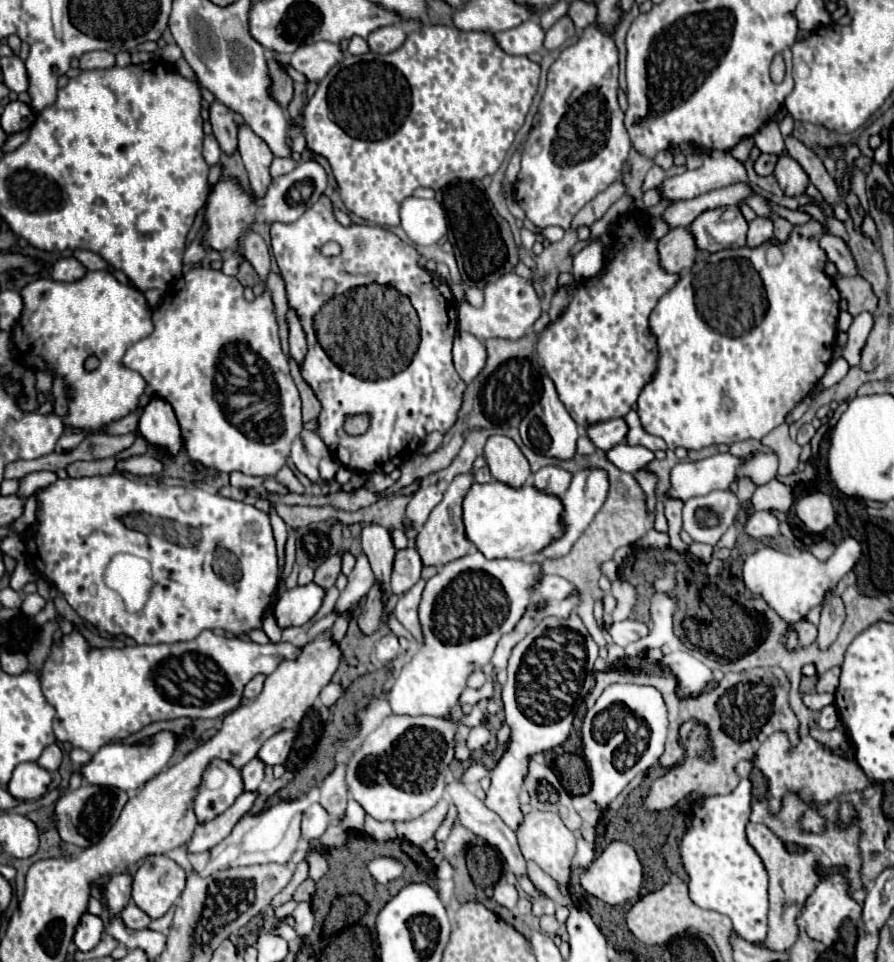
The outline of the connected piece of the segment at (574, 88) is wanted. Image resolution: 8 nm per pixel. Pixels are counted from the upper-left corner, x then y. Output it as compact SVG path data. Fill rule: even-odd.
M589 25L579 41L573 47L561 51L559 59L551 65L547 75L547 89L543 93L539 113L539 125L529 133L529 139L521 157L521 171L515 183L515 201L525 211L527 219L533 221L535 227L561 227L569 229L571 219L577 211L595 199L597 193L605 191L609 185L621 181L623 165L627 161L631 141L627 131L623 129L623 111L617 103L617 87L619 87L619 61L617 47L611 35L603 35L599 29Z

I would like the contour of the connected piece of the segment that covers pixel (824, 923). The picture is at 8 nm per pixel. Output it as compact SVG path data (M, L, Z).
M825 879L809 897L807 905L801 911L801 917L805 919L807 933L813 939L831 945L837 939L841 921L847 917L859 919L861 907L849 897L849 885L845 879L839 883Z

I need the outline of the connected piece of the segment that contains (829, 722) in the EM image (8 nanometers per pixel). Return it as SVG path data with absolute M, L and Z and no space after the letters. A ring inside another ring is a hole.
M829 705L829 707L821 709L821 713L819 713L819 721L817 721L819 729L823 729L823 731L835 729L837 723L839 723L839 715L835 713L835 705Z

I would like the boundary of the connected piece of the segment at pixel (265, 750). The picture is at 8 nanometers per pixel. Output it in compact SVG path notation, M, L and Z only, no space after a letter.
M293 731L275 733L275 737L271 737L263 743L263 747L257 753L257 759L271 767L285 763L287 755L289 755L289 743L293 743Z

